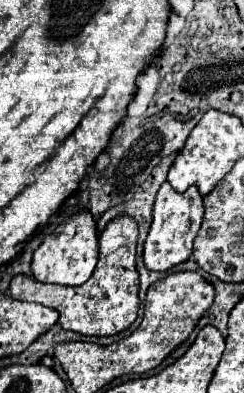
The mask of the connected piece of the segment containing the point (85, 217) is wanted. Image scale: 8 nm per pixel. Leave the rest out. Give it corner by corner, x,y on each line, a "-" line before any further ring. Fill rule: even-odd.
81,211
73,217
69,217
65,223
61,223
55,229
55,233
45,237
45,241
33,253
31,273
41,283
77,287
77,285
83,285
91,277
91,273
97,265
97,255
99,255
99,247
97,247
95,221
87,211

